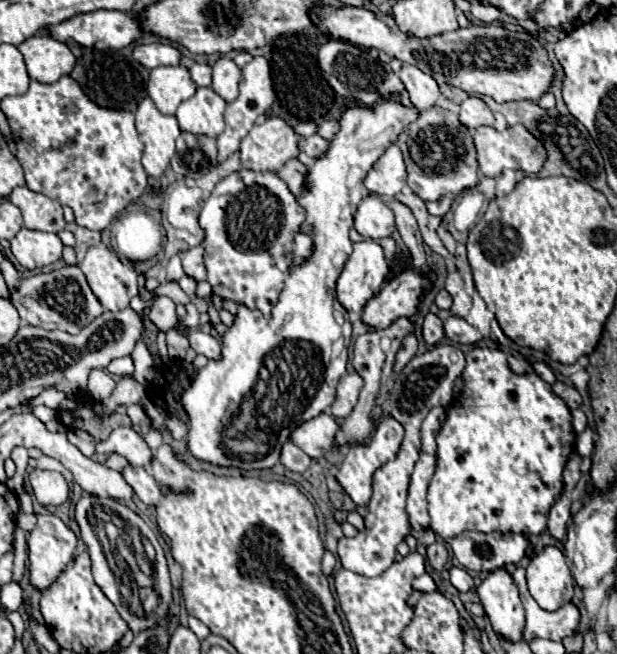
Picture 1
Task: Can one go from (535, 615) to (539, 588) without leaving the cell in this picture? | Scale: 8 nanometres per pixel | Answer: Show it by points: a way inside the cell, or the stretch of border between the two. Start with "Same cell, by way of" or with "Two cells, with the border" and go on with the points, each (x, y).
Two cells, with the border (525, 569), (530, 595), (532, 595), (542, 609), (556, 611), (557, 608), (572, 601)

